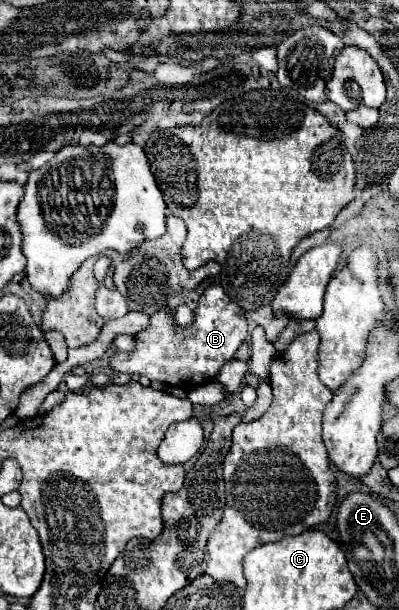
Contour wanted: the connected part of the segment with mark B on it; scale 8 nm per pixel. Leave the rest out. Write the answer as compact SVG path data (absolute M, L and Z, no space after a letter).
M208 287L194 311L194 321L180 327L162 309L150 317L150 325L136 333L136 351L116 351L110 359L110 367L118 373L144 375L150 381L160 381L180 389L194 389L220 375L226 361L234 359L238 347L248 335L248 321L240 313L240 307L228 299L222 287Z

